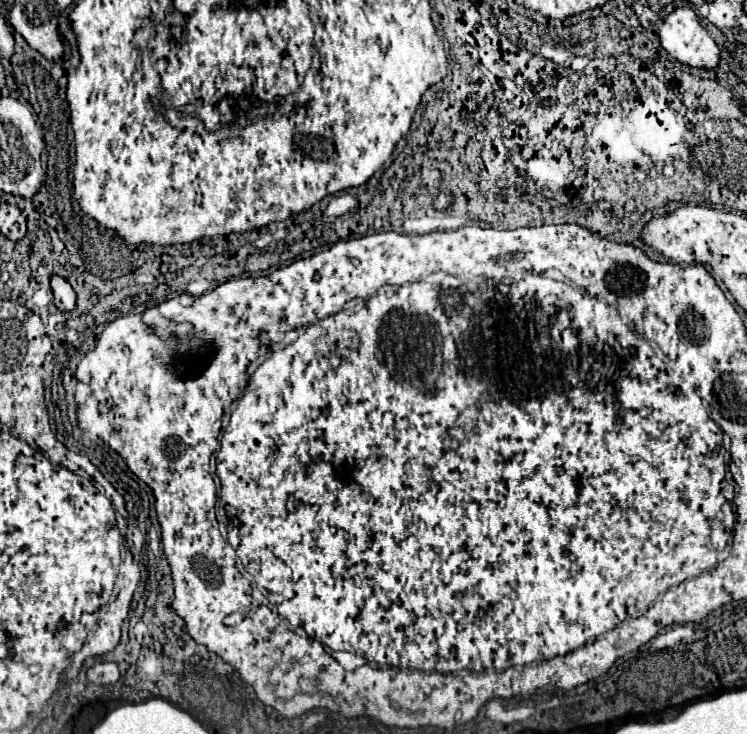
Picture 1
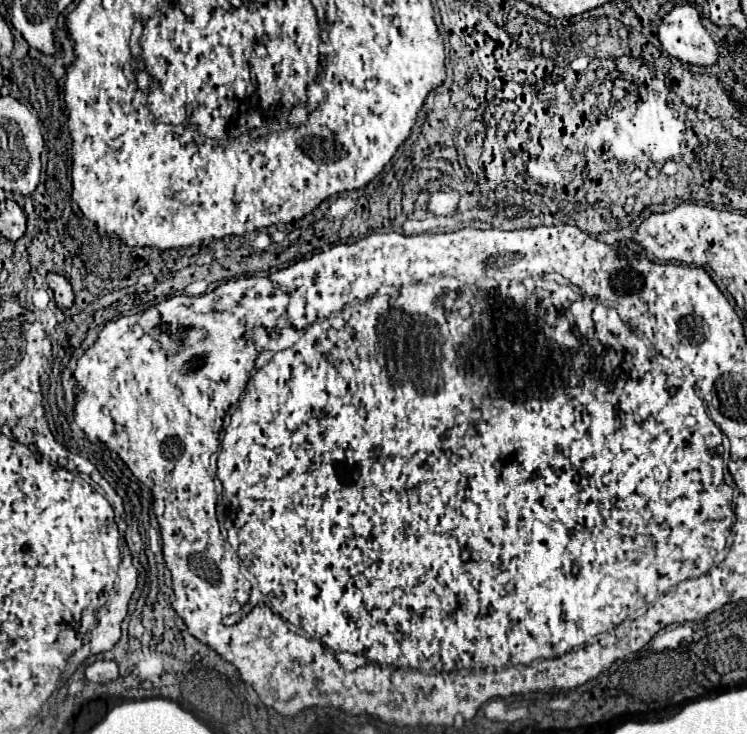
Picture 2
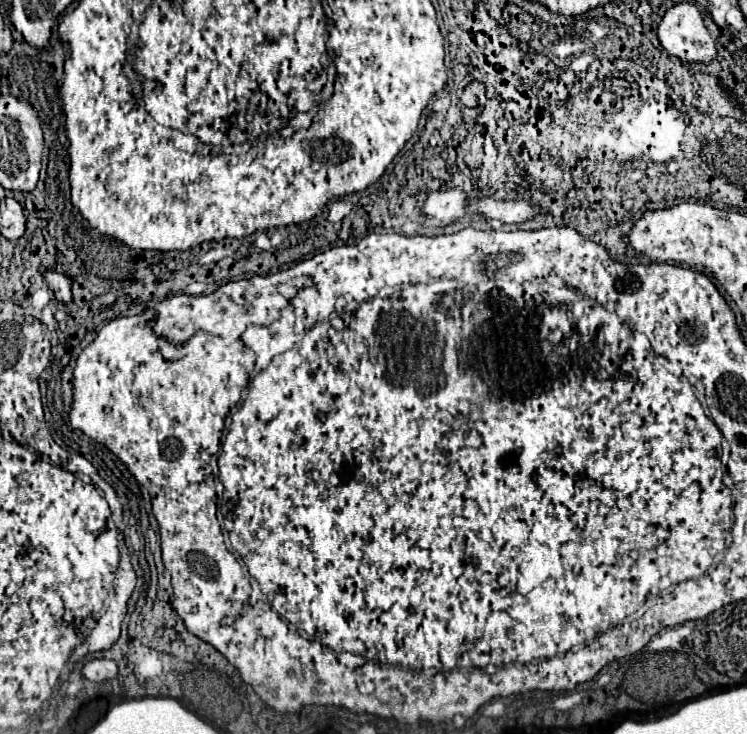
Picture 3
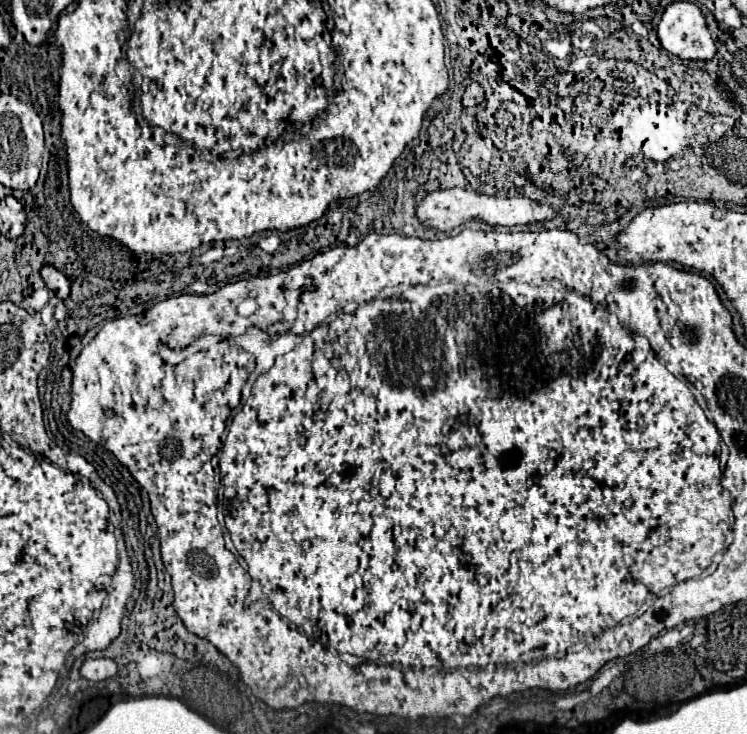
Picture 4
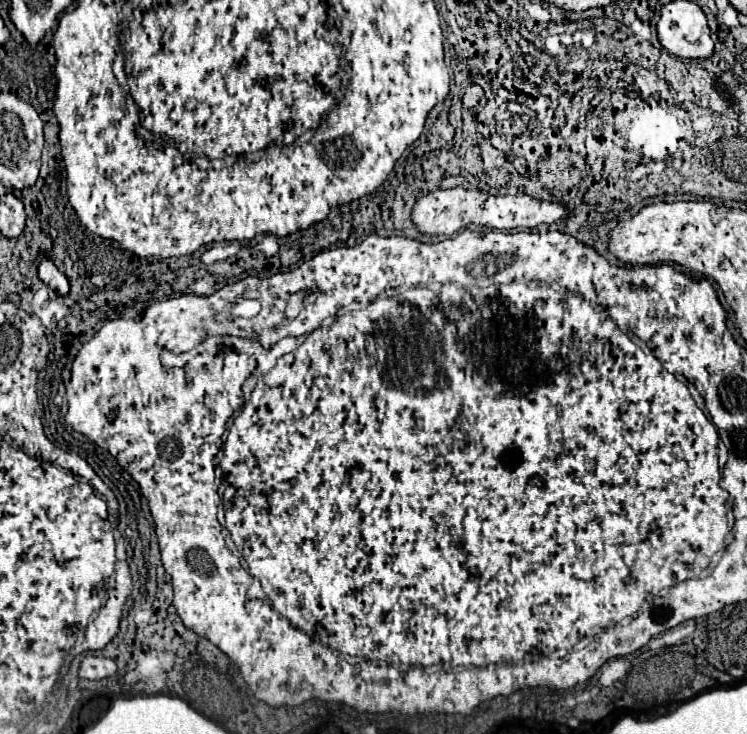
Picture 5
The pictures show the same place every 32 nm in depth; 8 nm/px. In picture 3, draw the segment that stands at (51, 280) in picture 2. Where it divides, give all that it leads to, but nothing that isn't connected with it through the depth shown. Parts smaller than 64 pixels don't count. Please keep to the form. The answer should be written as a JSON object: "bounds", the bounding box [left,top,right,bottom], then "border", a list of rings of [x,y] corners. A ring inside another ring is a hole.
{"bounds":[44,270,72,304],"border":[[[48,270],[48,272],[44,274],[44,278],[46,278],[48,286],[52,288],[52,292],[54,292],[54,296],[56,296],[58,302],[68,304],[68,302],[72,300],[70,280],[68,280],[64,274],[58,274],[58,272],[54,272],[54,270]]]}

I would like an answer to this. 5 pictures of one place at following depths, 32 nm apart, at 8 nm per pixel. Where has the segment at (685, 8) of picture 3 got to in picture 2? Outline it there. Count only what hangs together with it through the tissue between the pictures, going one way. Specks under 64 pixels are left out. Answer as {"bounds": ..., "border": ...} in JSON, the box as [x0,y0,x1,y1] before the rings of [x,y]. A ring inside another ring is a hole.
{"bounds":[658,4,718,66],"border":[[[682,4],[672,8],[670,14],[666,14],[666,18],[662,20],[660,28],[658,28],[658,38],[662,48],[672,56],[678,58],[684,64],[692,64],[692,66],[714,66],[718,60],[718,48],[714,44],[714,40],[710,38],[710,34],[706,32],[706,28],[702,26],[700,14],[694,6],[690,4]]]}

